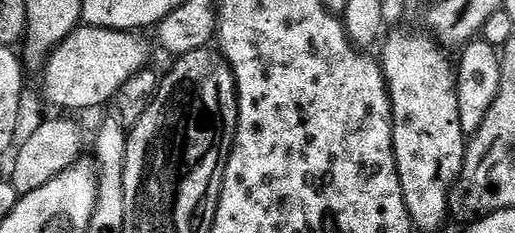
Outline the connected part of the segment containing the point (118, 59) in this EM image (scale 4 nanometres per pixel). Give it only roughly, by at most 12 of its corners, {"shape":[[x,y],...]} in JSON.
{"shape":[[77,27],[44,63],[45,98],[93,110],[150,65],[144,37]]}

